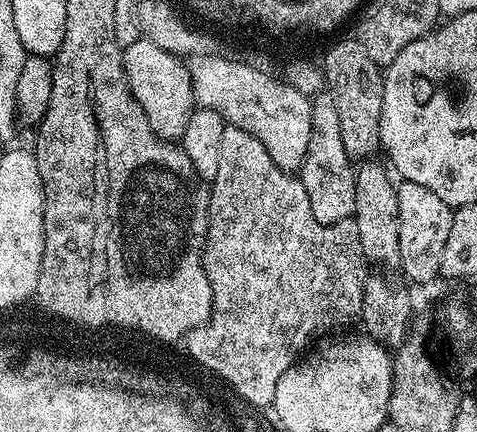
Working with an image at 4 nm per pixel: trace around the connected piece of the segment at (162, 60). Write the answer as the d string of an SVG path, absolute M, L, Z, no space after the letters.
M145 37L124 48L122 64L130 92L134 94L140 109L144 109L148 125L152 125L161 139L181 140L184 129L188 129L190 114L196 110L189 66L179 56Z

